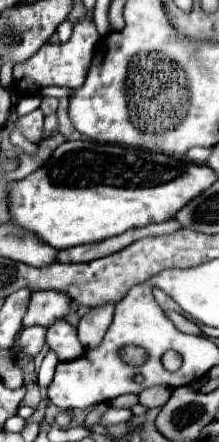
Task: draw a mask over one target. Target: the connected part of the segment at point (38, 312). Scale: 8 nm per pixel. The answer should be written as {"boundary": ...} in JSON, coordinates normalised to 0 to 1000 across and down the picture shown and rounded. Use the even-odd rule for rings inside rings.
{"boundary":[[[269,656],[151,661],[132,701],[105,719],[105,738],[233,738],[251,724],[288,724],[324,701],[324,674]]]}

